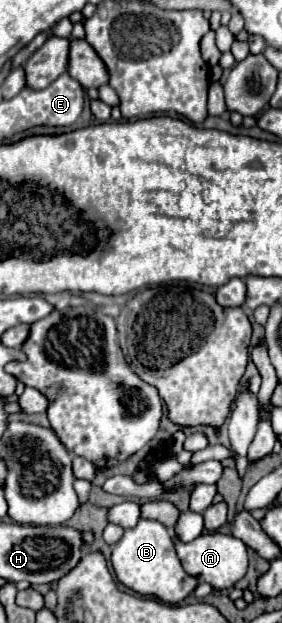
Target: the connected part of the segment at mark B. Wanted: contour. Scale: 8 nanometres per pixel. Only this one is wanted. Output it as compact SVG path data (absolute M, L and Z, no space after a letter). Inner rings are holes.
M139 520L137 526L127 528L121 540L113 546L111 552L111 564L115 570L115 576L121 584L127 588L143 594L143 596L157 596L159 600L167 604L179 604L183 598L187 598L195 586L199 584L197 578L189 576L175 552L173 538L169 536L169 530L157 522L157 520Z

